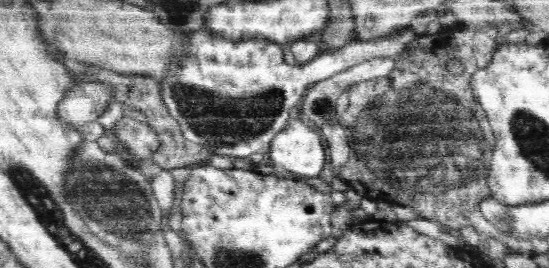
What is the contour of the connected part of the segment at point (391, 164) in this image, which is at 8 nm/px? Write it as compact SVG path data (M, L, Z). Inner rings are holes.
M457 22L455 26L435 35L421 36L424 49L412 51L411 55L398 59L390 75L358 82L348 88L350 103L340 117L349 149L352 150L345 162L346 170L350 170L350 176L346 178L352 180L347 182L350 189L361 189L368 198L378 194L390 202L408 206L424 218L438 221L452 233L457 233L461 226L471 226L462 211L478 210L480 202L492 198L487 178L495 145L490 122L486 122L482 106L474 102L476 98L472 93L471 78L479 68L486 67L492 58L496 50L494 36L492 28L473 29ZM452 57L458 57L466 67L466 73L460 77L450 77L446 71ZM448 84L452 84L452 90L458 94L458 98L454 98L454 94L448 98Z

